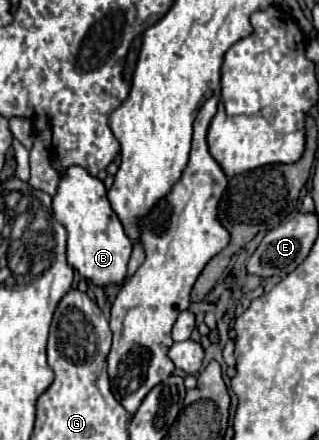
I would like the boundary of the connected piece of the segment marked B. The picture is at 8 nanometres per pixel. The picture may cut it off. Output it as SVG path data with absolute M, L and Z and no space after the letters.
M72 165L60 175L58 191L52 197L52 209L56 221L62 223L68 233L68 263L82 277L100 287L110 283L124 283L126 265L132 253L132 241L126 237L122 223L110 207L104 183L98 177L90 175L84 167Z

